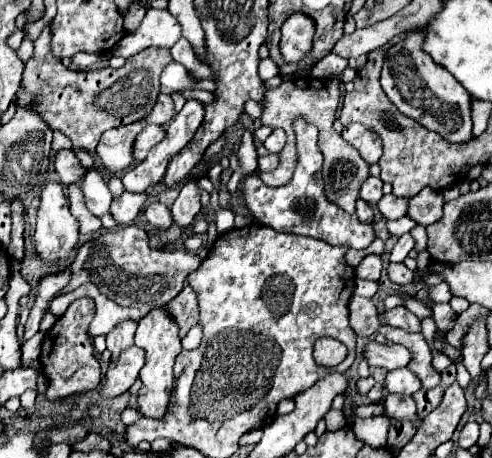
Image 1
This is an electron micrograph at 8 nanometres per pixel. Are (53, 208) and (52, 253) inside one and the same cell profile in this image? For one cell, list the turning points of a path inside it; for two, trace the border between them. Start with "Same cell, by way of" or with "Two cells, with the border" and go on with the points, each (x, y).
Same cell, by way of (55, 231)

